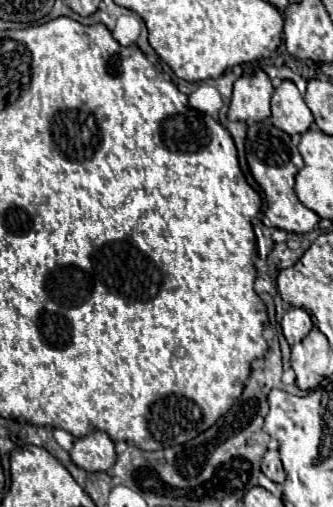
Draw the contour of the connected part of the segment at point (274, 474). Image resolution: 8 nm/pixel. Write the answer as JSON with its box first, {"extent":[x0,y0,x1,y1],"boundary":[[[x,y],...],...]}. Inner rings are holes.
{"extent":[261,450,286,483],"boundary":[[[269,450],[263,457],[261,471],[273,482],[283,483],[286,473],[277,450]]]}

